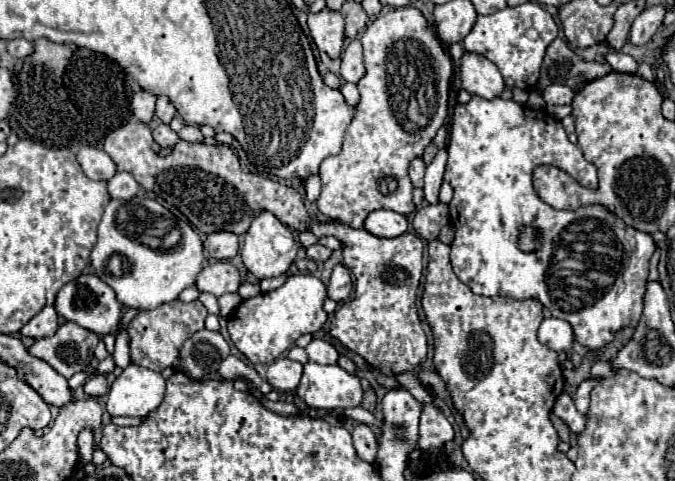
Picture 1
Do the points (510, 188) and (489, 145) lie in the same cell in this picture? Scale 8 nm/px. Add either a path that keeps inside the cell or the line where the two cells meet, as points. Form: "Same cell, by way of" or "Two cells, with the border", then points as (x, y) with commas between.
Same cell, by way of (495, 184)

